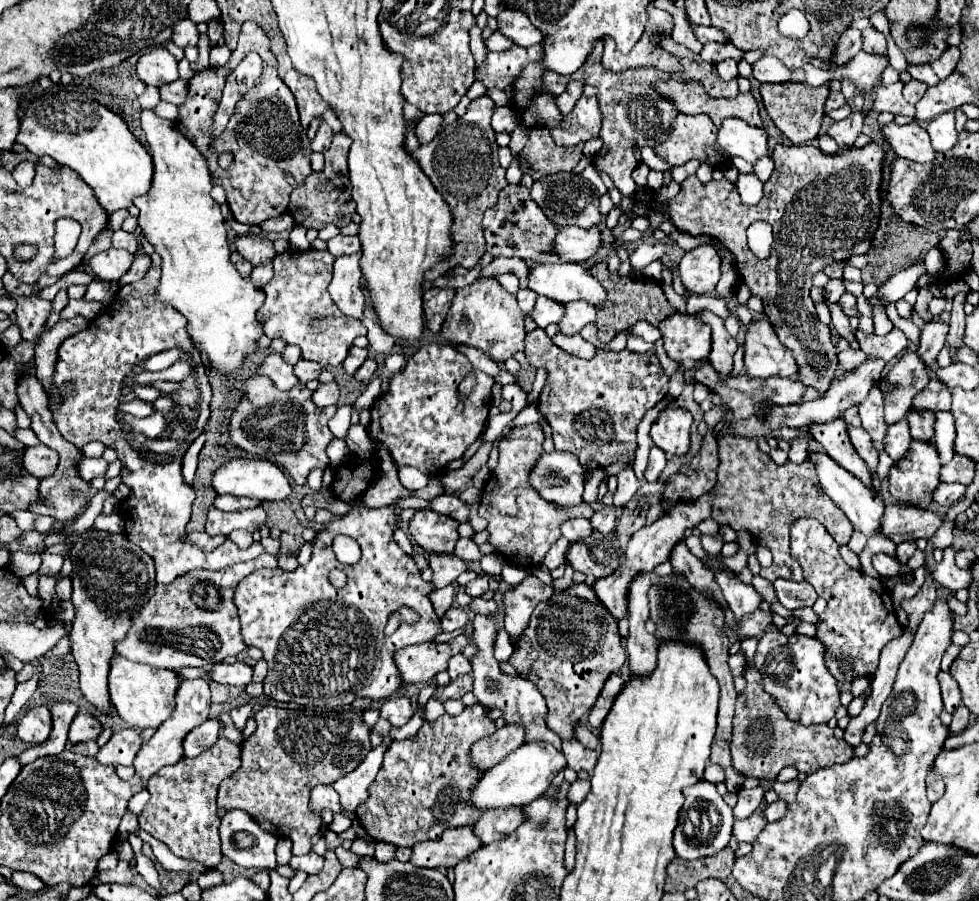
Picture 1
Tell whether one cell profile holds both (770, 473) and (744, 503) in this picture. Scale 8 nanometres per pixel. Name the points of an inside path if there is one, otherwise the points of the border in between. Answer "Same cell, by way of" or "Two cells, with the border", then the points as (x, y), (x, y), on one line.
Same cell, by way of (740, 496)

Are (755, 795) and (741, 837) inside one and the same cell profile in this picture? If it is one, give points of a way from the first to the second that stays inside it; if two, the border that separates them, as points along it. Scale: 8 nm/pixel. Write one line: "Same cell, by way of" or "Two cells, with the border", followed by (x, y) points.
Two cells, with the border (735, 821), (748, 818), (748, 816), (751, 816), (754, 812), (756, 812), (756, 810), (761, 809)

